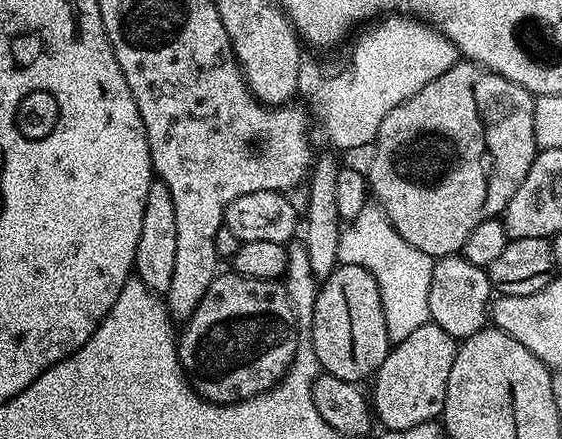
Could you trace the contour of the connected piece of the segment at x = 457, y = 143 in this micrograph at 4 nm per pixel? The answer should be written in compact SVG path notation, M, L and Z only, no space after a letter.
M458 61L454 67L447 69L447 73L443 73L443 77L435 77L435 81L423 85L423 89L415 93L415 97L395 105L395 109L391 109L387 117L383 117L375 140L375 161L371 161L367 172L369 190L376 206L392 221L393 228L399 233L399 237L403 237L403 241L407 241L407 245L415 245L415 249L423 249L423 253L434 257L456 255L464 248L467 237L471 237L471 229L475 229L475 225L498 218L504 212L507 201L515 197L515 189L519 189L523 177L527 177L527 169L531 169L531 161L539 150L533 128L533 105L534 96L510 79L496 75L485 67L478 67L476 63Z

